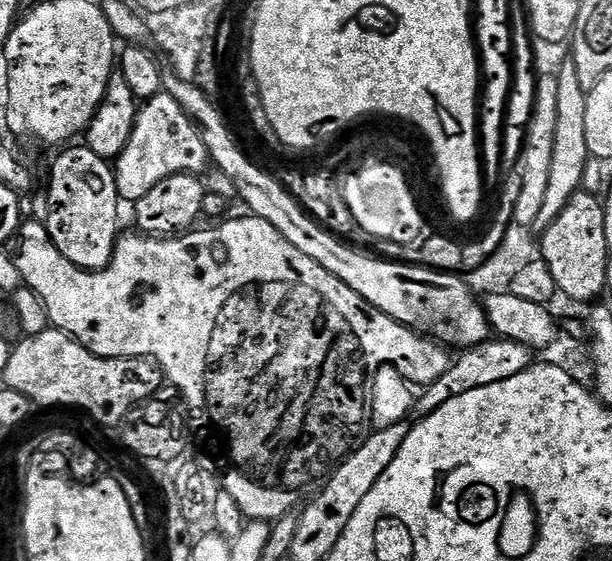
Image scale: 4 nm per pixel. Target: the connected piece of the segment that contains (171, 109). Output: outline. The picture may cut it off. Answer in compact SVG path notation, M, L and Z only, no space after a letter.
M161 94L143 101L142 107L137 111L132 133L120 156L114 161L114 173L116 176L116 192L120 195L121 201L134 202L147 194L162 178L170 178L179 172L190 172L193 174L203 173L204 167L209 167L210 161L208 151L198 134L192 120L184 113L176 99L167 94Z

